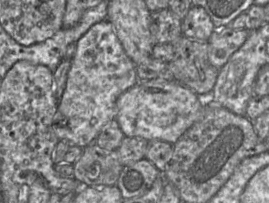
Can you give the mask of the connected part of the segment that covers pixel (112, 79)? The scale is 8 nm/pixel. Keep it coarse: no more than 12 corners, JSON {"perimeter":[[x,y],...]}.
{"perimeter":[[107,19],[75,44],[53,129],[84,148],[139,80]]}

